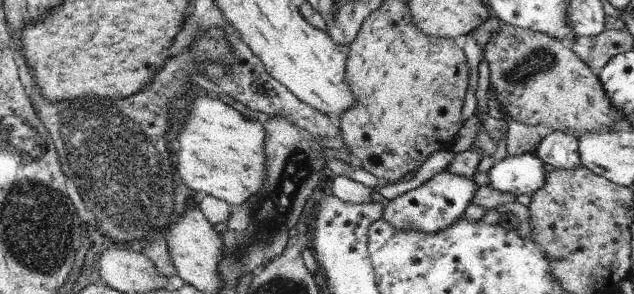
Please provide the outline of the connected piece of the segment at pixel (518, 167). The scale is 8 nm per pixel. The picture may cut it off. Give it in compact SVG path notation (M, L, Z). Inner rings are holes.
M536 152L508 156L497 161L488 172L490 185L501 192L510 192L516 197L526 194L532 196L546 179L545 161Z

